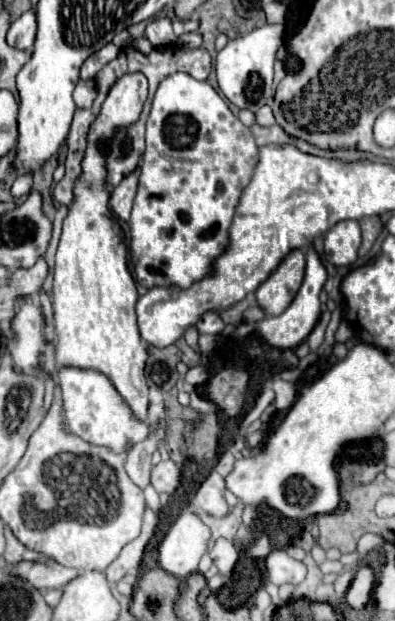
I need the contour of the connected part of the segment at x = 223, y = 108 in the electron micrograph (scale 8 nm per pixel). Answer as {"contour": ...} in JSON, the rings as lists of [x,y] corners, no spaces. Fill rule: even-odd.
{"contour":[[[175,72],[159,84],[147,120],[147,150],[141,160],[139,190],[129,218],[129,248],[133,254],[137,284],[145,288],[169,284],[189,288],[193,282],[209,274],[213,260],[229,240],[227,230],[235,206],[253,176],[255,164],[257,144],[251,130],[241,124],[209,82],[195,80],[185,72]]]}

